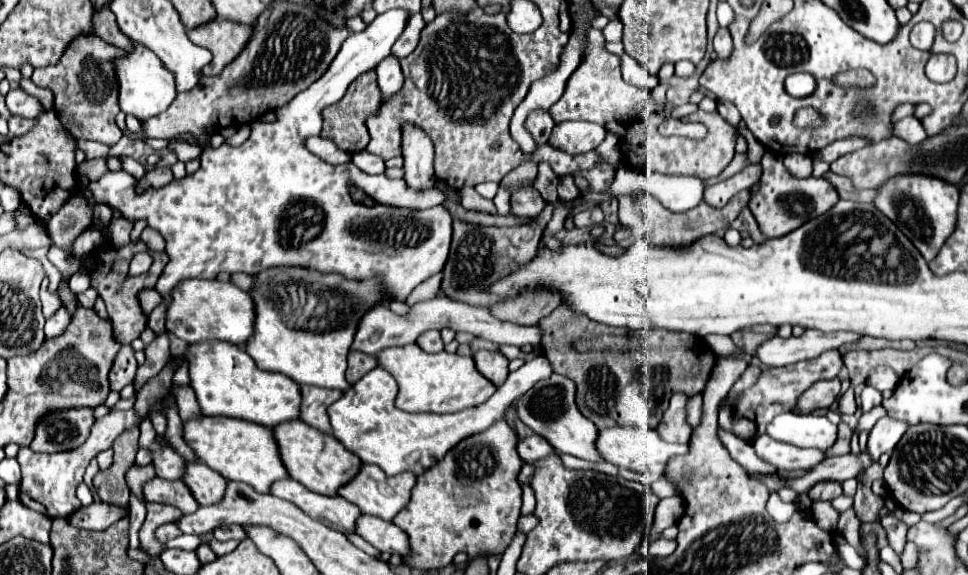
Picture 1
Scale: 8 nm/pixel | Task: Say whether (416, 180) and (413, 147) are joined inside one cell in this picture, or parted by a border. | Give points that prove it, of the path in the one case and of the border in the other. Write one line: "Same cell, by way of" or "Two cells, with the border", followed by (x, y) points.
Same cell, by way of (413, 180)

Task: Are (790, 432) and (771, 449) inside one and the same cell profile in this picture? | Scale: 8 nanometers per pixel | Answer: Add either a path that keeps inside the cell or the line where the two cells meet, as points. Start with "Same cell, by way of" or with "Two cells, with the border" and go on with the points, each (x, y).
Two cells, with the border (765, 434), (770, 435), (772, 439), (777, 439), (778, 441), (790, 443), (790, 445), (796, 447), (827, 450)

